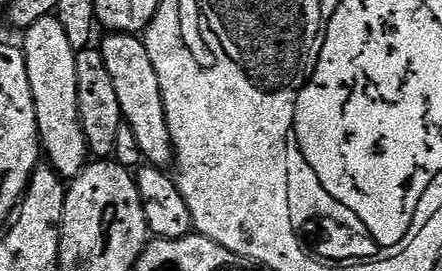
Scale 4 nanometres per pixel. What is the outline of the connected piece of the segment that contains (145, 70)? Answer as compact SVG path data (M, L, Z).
M116 31L105 37L107 39L100 44L100 50L104 65L108 65L108 73L112 73L112 85L116 85L116 98L120 100L123 120L132 125L132 133L136 133L143 160L155 167L169 168L176 159L174 142L164 113L160 77L152 65L152 57L148 57L146 44L137 34L124 31Z

